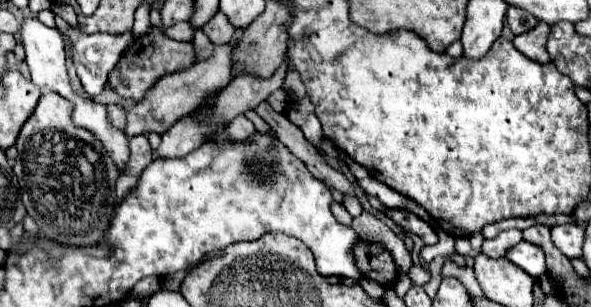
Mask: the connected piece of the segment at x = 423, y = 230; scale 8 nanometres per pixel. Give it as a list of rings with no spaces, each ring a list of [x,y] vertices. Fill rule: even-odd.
[[[386,208],[386,216],[392,218],[400,228],[416,234],[422,238],[424,244],[436,244],[438,236],[432,230],[432,226],[428,222],[424,222],[422,218],[418,218],[416,214],[408,212],[408,210],[398,210],[398,208]]]

